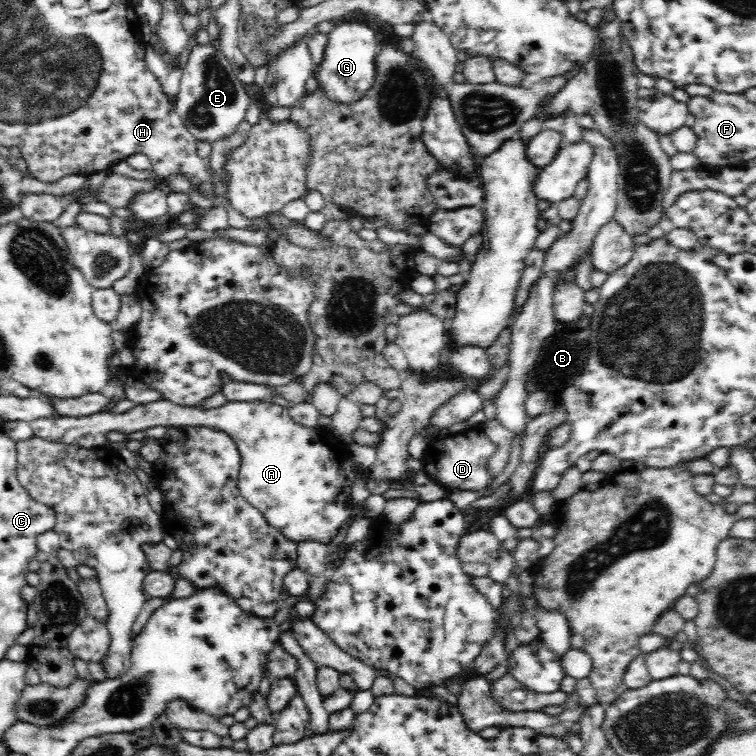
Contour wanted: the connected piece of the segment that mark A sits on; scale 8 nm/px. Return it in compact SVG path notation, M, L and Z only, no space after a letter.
M168 399L158 400L158 402L148 402L148 404L136 404L133 409L126 411L125 413L112 413L111 411L102 411L98 414L90 414L90 416L82 417L62 417L62 416L52 416L52 418L36 418L36 420L30 421L30 426L33 430L33 435L43 438L44 440L50 440L58 443L76 445L78 447L84 448L94 448L107 445L104 440L104 434L106 432L118 431L122 433L138 432L138 430L146 430L147 428L152 428L152 426L166 426L166 427L182 427L182 426L207 426L208 428L213 428L214 430L221 430L225 432L234 442L237 444L238 450L240 451L242 460L241 467L239 470L239 479L237 480L238 488L240 489L241 496L245 498L248 504L252 504L254 508L260 510L262 515L266 517L266 521L272 525L272 527L278 529L278 531L284 534L286 539L290 539L298 544L304 539L316 539L324 544L330 544L332 539L336 536L338 529L344 522L349 522L349 525L356 519L365 517L361 509L367 509L366 506L363 508L363 504L353 505L351 502L350 488L352 488L352 483L356 480L358 476L358 466L351 458L351 452L347 448L347 444L344 440L341 440L331 429L324 429L322 427L306 428L301 424L296 424L292 420L292 417L287 411L287 407L282 407L270 403L269 401L258 401L250 400L246 402L227 402L218 408L211 408L208 410L200 410L199 408L182 406L170 402Z

